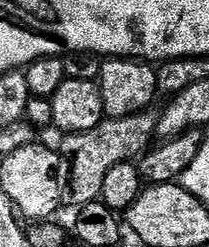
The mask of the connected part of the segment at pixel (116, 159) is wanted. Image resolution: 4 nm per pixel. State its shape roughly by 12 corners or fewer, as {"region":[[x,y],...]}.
{"region":[[148,108],[61,138],[65,200],[99,200],[112,167],[158,137]]}

